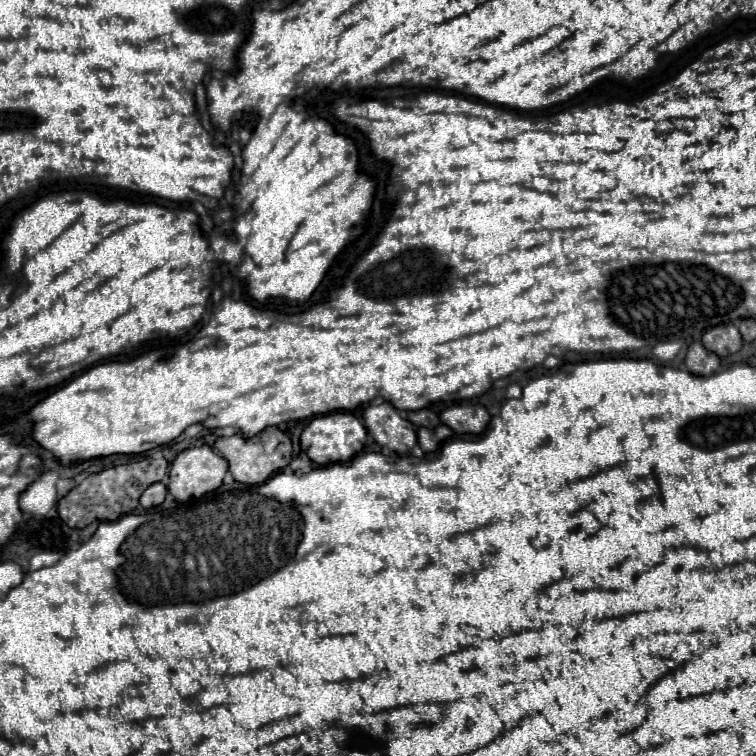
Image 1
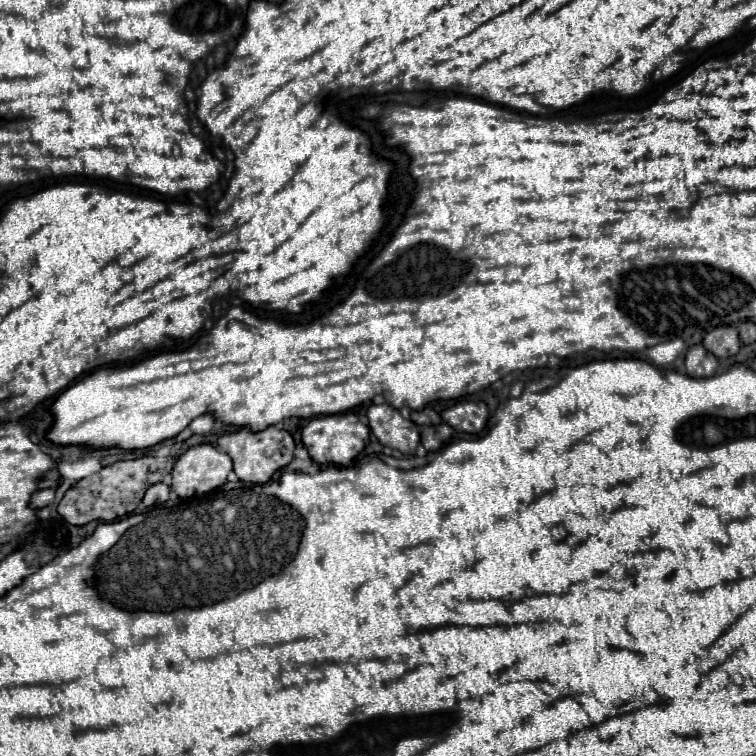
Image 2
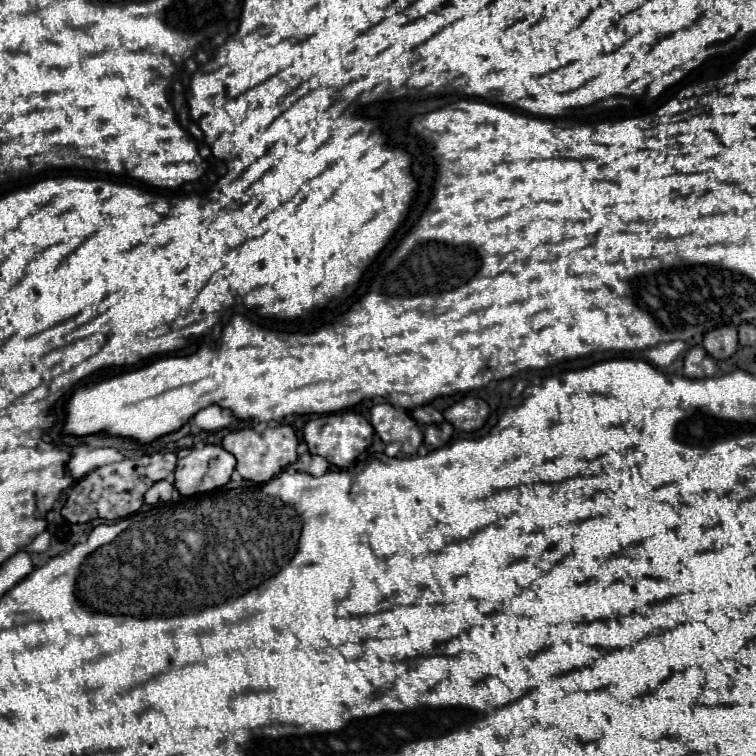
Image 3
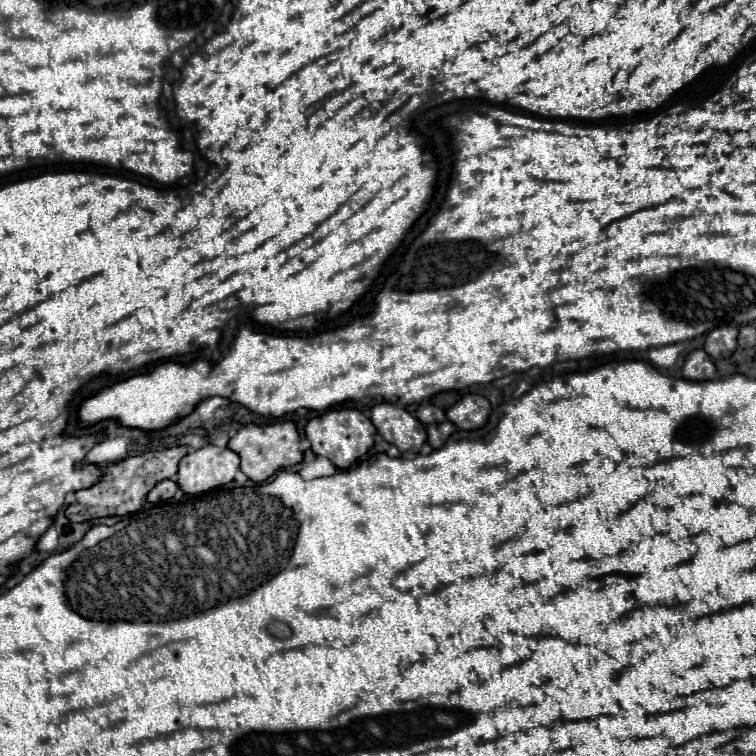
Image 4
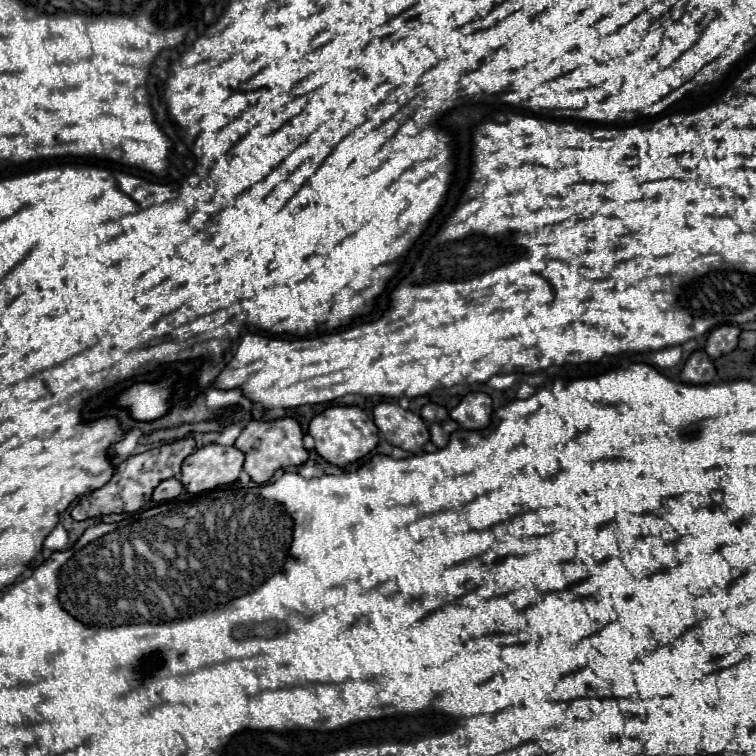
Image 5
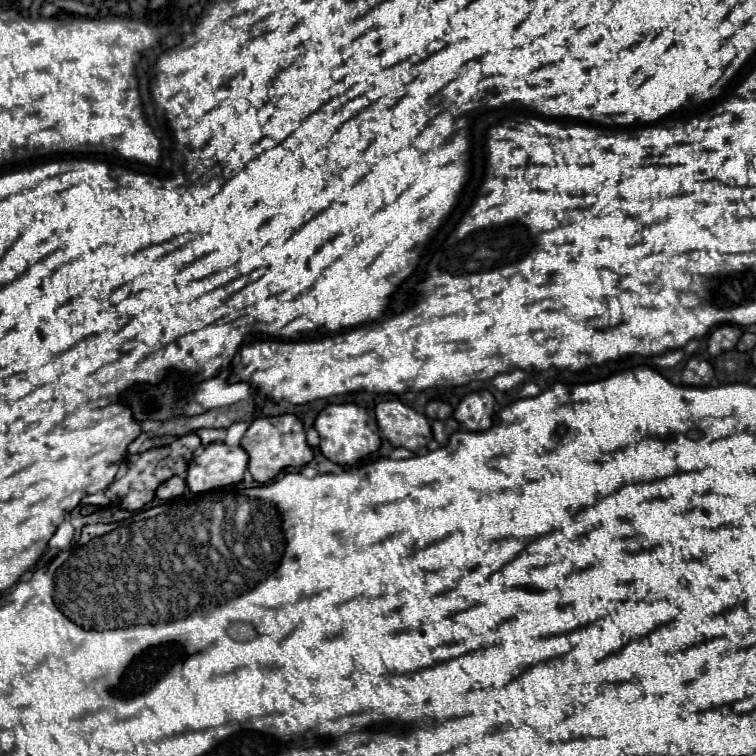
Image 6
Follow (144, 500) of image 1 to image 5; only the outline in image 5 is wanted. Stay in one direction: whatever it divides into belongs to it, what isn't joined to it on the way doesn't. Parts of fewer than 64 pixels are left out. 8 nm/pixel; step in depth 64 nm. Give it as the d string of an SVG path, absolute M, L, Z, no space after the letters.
M170 478L170 480L164 480L164 482L158 484L158 488L154 490L152 498L154 498L154 501L156 502L171 501L180 496L180 492L182 492L182 484L180 484L180 480Z

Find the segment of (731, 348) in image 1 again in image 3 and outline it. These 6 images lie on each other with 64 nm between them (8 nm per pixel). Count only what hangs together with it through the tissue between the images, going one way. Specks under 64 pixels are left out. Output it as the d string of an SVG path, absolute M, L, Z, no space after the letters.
M722 326L704 336L704 350L716 360L730 358L736 352L736 346L738 346L736 326Z

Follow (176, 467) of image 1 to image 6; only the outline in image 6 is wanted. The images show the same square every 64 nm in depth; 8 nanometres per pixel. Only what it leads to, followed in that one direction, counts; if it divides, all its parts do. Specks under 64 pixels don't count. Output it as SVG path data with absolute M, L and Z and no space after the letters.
M214 442L190 462L186 484L192 492L208 492L220 486L232 486L242 482L246 468L248 454L242 446Z

